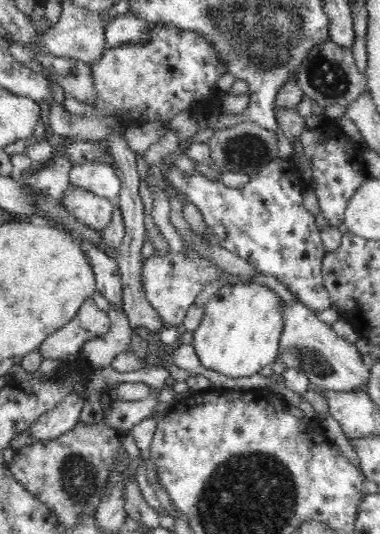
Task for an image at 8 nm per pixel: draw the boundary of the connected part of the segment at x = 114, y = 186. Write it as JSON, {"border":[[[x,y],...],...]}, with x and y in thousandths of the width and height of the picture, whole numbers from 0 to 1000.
{"border":[[[237,303],[195,309],[182,324],[187,348],[234,358],[289,376],[318,361],[318,333],[295,303]]]}

